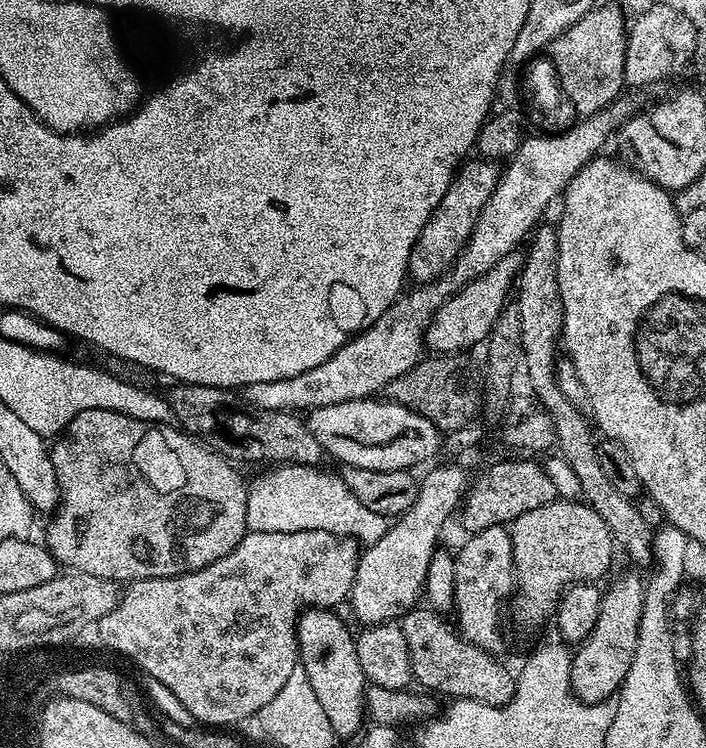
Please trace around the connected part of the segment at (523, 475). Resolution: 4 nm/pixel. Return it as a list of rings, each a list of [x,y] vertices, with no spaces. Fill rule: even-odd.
[[[520,458],[524,460],[504,460],[501,464],[492,464],[488,469],[485,470],[484,473],[481,474],[480,477],[473,479],[471,481],[470,487],[467,489],[466,495],[462,500],[462,516],[464,512],[464,528],[465,533],[471,534],[473,532],[481,532],[482,530],[486,530],[490,526],[508,526],[511,525],[512,521],[518,519],[522,514],[526,514],[529,510],[535,510],[538,506],[546,506],[549,502],[554,499],[557,499],[557,494],[555,492],[554,484],[550,482],[549,475],[546,474],[546,470],[544,469],[543,463],[537,462],[535,464],[535,459],[532,458]]]

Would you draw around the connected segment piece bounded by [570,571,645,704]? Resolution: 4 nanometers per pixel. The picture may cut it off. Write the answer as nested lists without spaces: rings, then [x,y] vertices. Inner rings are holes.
[[[635,571],[624,572],[612,584],[609,592],[602,595],[602,606],[598,610],[598,622],[594,622],[594,630],[590,630],[587,638],[575,649],[570,666],[570,682],[572,693],[588,704],[602,704],[615,697],[624,684],[626,674],[630,670],[630,662],[634,662],[634,646],[638,642],[638,626],[642,618],[644,605],[645,581],[635,576]]]

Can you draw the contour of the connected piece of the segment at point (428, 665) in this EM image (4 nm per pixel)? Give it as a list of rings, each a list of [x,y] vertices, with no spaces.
[[[417,606],[412,608],[410,611],[408,611],[408,615],[403,617],[402,627],[404,633],[406,634],[406,646],[410,646],[410,666],[412,667],[413,681],[415,681],[417,685],[420,683],[422,686],[420,688],[427,690],[429,693],[436,694],[436,691],[440,691],[442,695],[448,696],[447,698],[451,698],[452,700],[473,700],[474,702],[482,702],[486,706],[502,706],[506,702],[510,702],[510,698],[514,698],[514,690],[516,689],[516,676],[514,675],[514,672],[511,672],[511,670],[508,669],[506,665],[499,664],[499,662],[496,661],[499,659],[497,659],[493,653],[482,650],[478,646],[474,646],[469,640],[466,640],[463,636],[457,634],[450,627],[450,624],[450,629],[448,629],[448,624],[444,620],[447,619],[445,619],[441,613],[433,612],[432,609],[427,606]]]

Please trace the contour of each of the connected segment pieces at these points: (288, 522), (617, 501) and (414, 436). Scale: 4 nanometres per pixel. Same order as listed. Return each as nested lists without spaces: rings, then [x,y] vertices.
[[[296,463],[282,464],[267,470],[270,471],[256,477],[253,481],[250,480],[248,484],[246,522],[249,532],[297,533],[298,530],[325,530],[326,533],[350,537],[357,543],[367,546],[378,542],[388,529],[387,517],[365,508],[352,496],[337,473],[330,474],[319,467]]]
[[[547,222],[541,223],[531,235],[527,248],[525,249],[524,265],[520,270],[520,275],[517,277],[517,283],[514,288],[514,299],[518,304],[519,317],[522,320],[522,350],[524,351],[523,371],[528,371],[528,376],[532,379],[532,392],[536,395],[540,402],[539,407],[543,411],[549,412],[554,422],[554,434],[556,435],[555,451],[558,455],[569,464],[575,474],[578,476],[578,482],[581,483],[580,495],[587,504],[595,510],[602,518],[602,522],[606,522],[606,526],[612,535],[613,545],[617,549],[620,548],[637,564],[637,569],[651,569],[652,563],[652,533],[654,528],[646,524],[636,509],[635,503],[632,500],[628,501],[622,493],[616,489],[614,481],[608,477],[608,472],[604,469],[604,464],[600,461],[600,452],[596,449],[596,440],[592,437],[594,433],[593,427],[590,425],[589,419],[585,413],[580,412],[570,402],[570,398],[566,398],[566,394],[562,394],[562,386],[558,386],[556,381],[556,366],[558,363],[558,355],[556,356],[556,347],[559,349],[562,344],[564,334],[564,311],[562,310],[562,294],[558,290],[557,280],[557,229]]]
[[[380,398],[347,400],[335,406],[318,407],[307,415],[306,421],[324,452],[341,465],[350,467],[368,468],[372,471],[410,470],[430,459],[442,446],[442,434],[429,419],[408,407]]]

